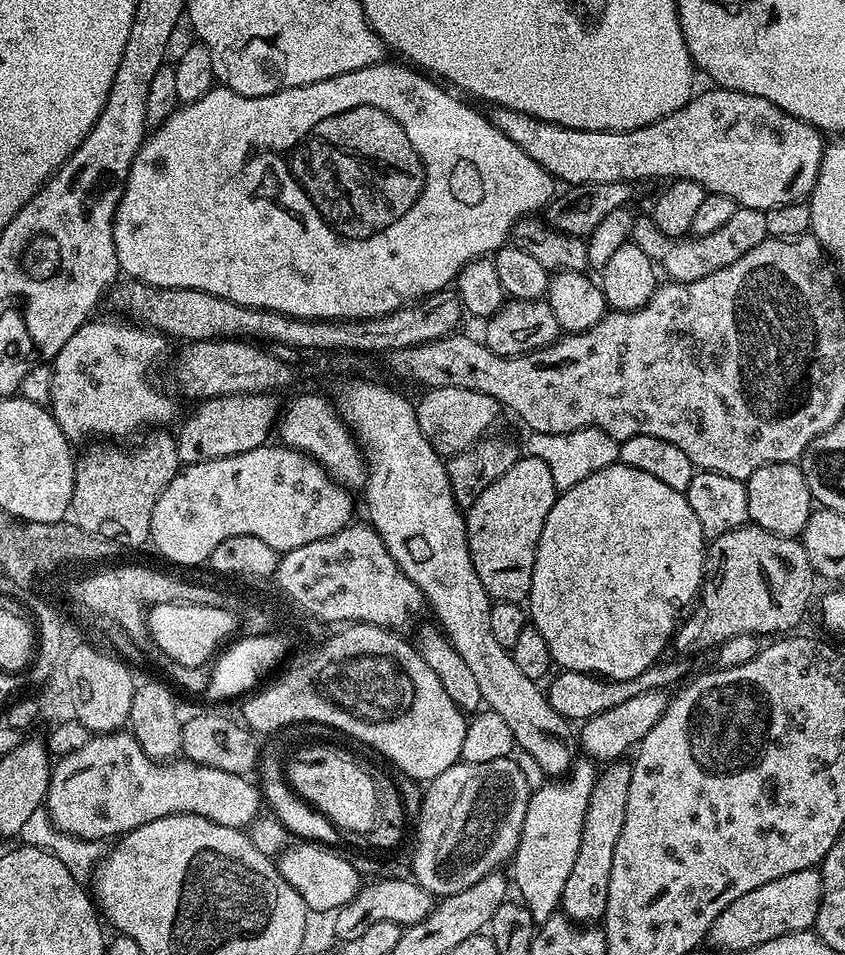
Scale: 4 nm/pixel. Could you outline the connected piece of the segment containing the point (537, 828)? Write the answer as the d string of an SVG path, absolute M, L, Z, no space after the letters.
M580 758L573 763L566 778L544 782L548 784L529 795L526 822L522 822L522 834L510 868L520 875L521 890L532 892L530 907L537 922L547 920L560 908L562 889L566 887L566 878L570 878L574 858L578 858L586 806L597 777L597 765L591 759Z

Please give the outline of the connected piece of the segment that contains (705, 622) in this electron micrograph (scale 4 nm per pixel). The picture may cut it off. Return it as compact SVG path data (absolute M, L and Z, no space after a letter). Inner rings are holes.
M751 522L715 537L707 545L704 570L706 573L702 585L704 617L697 624L688 624L685 628L683 625L674 636L674 648L676 644L677 650L681 652L677 653L684 658L689 658L688 656L694 655L695 652L704 652L707 648L715 649L722 646L730 638L739 636L772 638L777 634L791 633L795 629L792 627L803 618L804 611L812 600L814 573L810 566L810 558L806 558L803 543L791 536L779 536L770 530L762 530Z

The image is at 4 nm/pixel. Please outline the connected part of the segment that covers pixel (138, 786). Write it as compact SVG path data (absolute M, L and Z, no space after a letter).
M121 730L89 735L88 741L81 749L66 753L53 763L46 807L52 825L59 832L97 842L105 842L104 840L108 839L111 841L126 832L133 832L138 826L179 812L189 812L218 822L222 826L244 830L262 812L261 789L257 785L255 788L250 781L248 776L226 774L226 770L214 770L210 766L196 764L187 758L172 758L164 763L157 762L146 754L146 750L142 750L142 746L138 746L131 731Z

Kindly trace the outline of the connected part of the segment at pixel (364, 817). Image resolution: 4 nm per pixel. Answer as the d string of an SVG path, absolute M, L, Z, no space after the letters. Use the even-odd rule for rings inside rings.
M331 743L297 747L287 757L286 777L293 791L327 816L338 829L367 834L372 831L378 810L378 794L372 781L372 772L364 769L342 748Z

